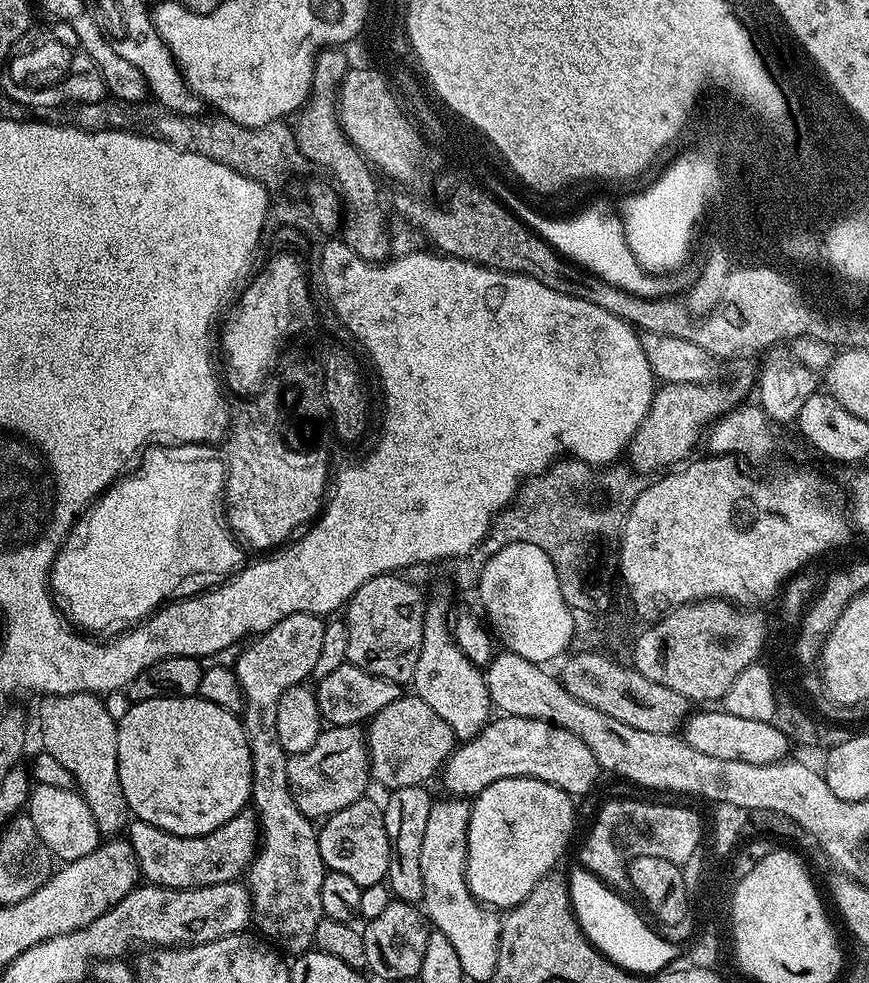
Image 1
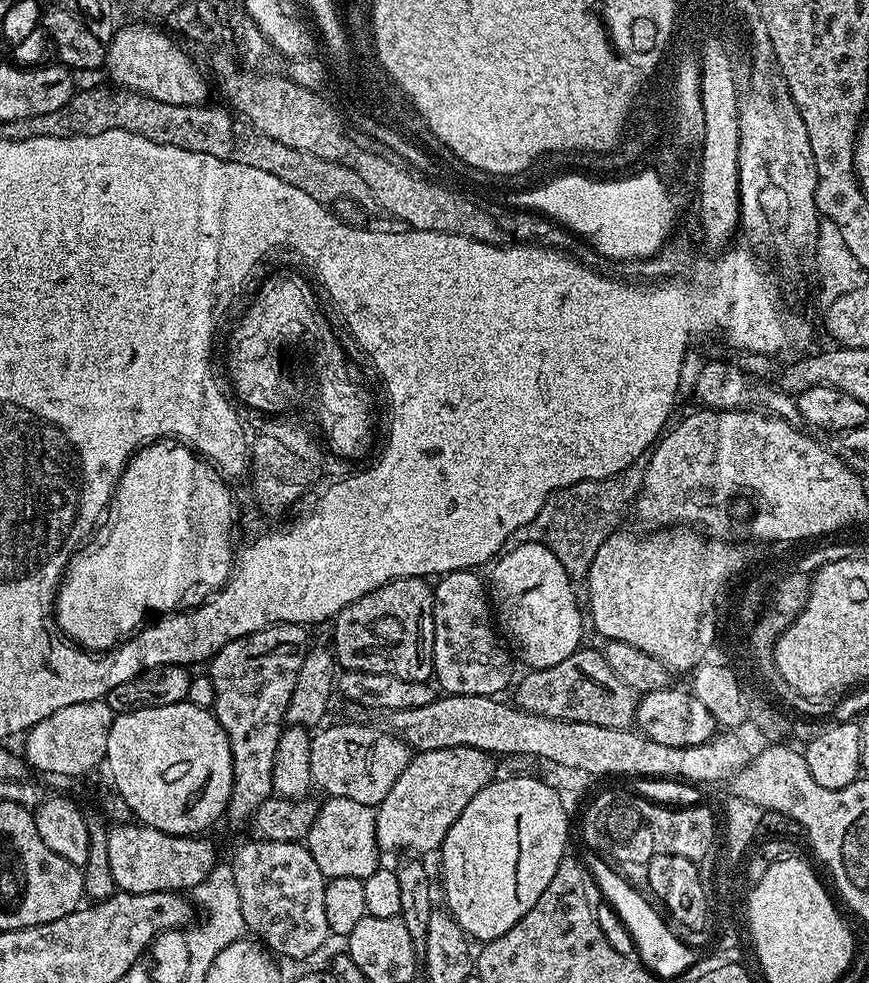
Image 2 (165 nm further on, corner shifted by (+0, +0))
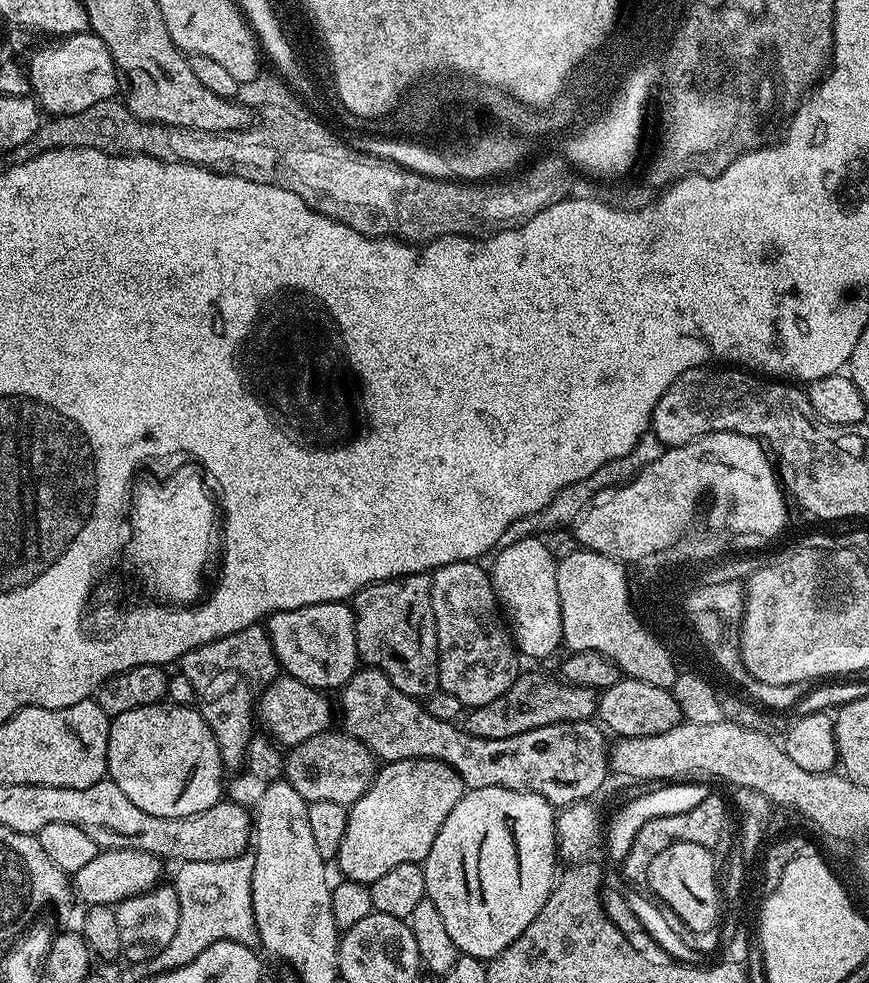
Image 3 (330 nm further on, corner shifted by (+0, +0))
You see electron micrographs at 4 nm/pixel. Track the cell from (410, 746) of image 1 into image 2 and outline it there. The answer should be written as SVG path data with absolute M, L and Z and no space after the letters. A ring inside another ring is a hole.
M330 724L321 727L312 736L310 774L313 785L317 789L320 787L328 796L379 806L386 794L390 794L390 786L394 786L402 770L406 770L410 759L408 745L384 726L375 728L372 724Z

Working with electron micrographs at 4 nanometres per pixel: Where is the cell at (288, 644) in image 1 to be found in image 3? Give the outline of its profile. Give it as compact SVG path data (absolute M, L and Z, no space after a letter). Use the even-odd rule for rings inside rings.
M251 624L246 630L238 630L221 640L212 640L208 644L198 646L180 657L178 667L180 667L178 668L179 675L190 678L190 686L194 686L195 707L202 714L206 726L210 726L210 730L218 742L218 754L225 769L239 770L243 768L246 750L254 735L252 723L255 725L258 720L260 695L275 682L276 677L282 672L280 663L277 662L274 654L274 646L268 637L267 627Z

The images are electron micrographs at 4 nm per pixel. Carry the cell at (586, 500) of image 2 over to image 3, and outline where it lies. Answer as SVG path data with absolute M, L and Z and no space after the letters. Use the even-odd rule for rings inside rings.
M646 434L641 440L636 441L634 450L630 450L630 454L614 458L610 462L606 462L602 466L598 466L598 470L594 470L594 474L590 474L590 478L582 478L578 482L574 482L570 486L566 486L558 492L548 505L540 512L532 512L529 516L523 516L521 520L517 520L514 525L514 532L517 537L536 536L544 534L540 532L548 532L551 528L560 528L571 525L572 521L580 515L580 511L592 501L592 496L598 494L604 488L617 488L620 484L627 484L628 481L634 479L640 471L642 471L650 462L658 462L658 458L664 453L665 447L660 443L657 436Z

